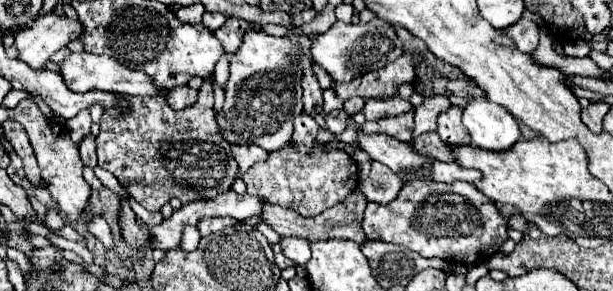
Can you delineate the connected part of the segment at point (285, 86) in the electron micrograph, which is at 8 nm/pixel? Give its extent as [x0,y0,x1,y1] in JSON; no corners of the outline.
[216,31,302,151]

